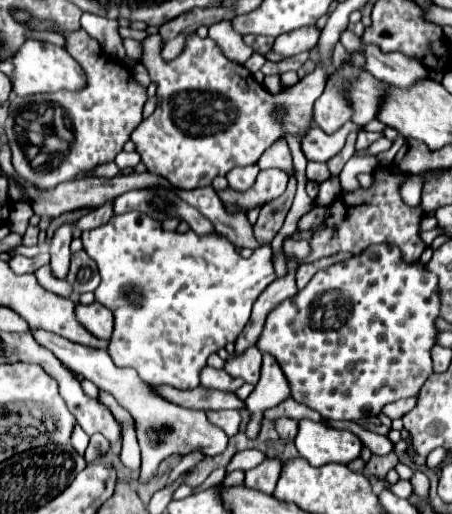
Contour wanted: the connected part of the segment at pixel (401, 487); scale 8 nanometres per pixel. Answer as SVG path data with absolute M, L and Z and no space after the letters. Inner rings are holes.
M375 480L375 482L379 482L383 488L391 490L391 492L393 492L395 496L399 496L399 498L409 498L409 496L413 494L413 488L411 488L409 480L401 480L401 482L397 482L397 484L389 484L387 480Z

